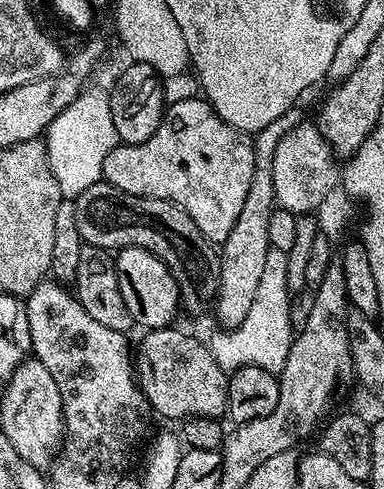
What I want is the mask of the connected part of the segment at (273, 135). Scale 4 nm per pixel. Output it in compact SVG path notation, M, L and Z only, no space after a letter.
M294 108L283 112L276 120L271 120L267 128L263 128L252 139L255 152L255 176L251 176L251 188L247 192L247 200L243 200L243 208L239 211L239 220L235 220L235 228L231 228L231 236L220 243L221 271L219 272L219 288L215 299L217 318L222 327L238 326L251 312L251 304L255 304L255 292L259 292L259 279L263 276L263 268L267 264L267 252L271 249L267 240L267 220L271 220L271 212L275 209L273 197L273 157L275 148L279 148L279 140L291 128L303 121L300 109Z

